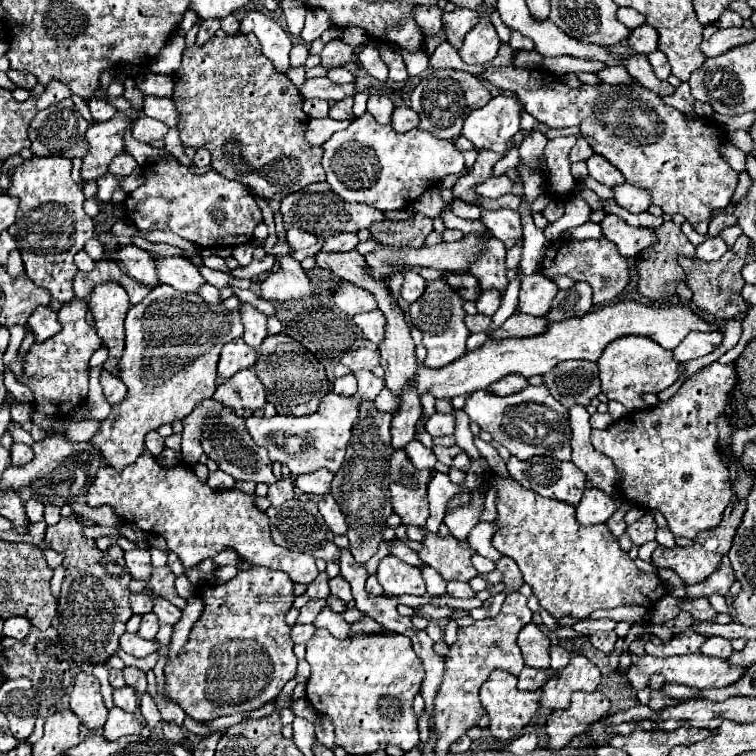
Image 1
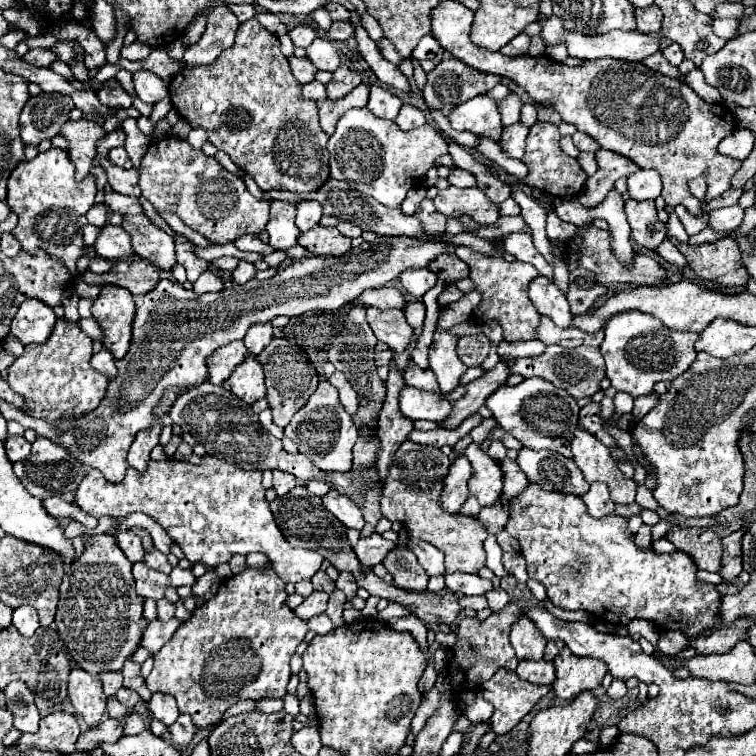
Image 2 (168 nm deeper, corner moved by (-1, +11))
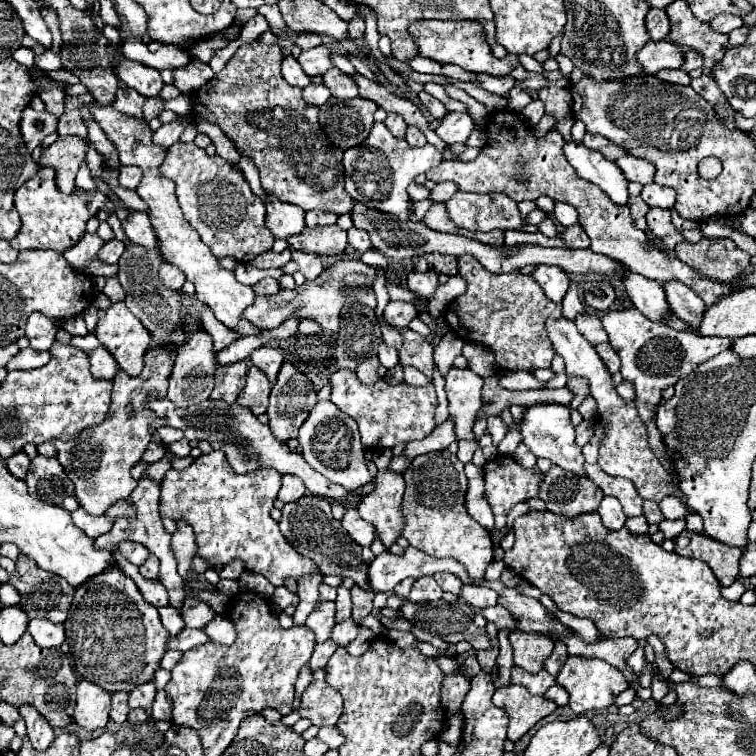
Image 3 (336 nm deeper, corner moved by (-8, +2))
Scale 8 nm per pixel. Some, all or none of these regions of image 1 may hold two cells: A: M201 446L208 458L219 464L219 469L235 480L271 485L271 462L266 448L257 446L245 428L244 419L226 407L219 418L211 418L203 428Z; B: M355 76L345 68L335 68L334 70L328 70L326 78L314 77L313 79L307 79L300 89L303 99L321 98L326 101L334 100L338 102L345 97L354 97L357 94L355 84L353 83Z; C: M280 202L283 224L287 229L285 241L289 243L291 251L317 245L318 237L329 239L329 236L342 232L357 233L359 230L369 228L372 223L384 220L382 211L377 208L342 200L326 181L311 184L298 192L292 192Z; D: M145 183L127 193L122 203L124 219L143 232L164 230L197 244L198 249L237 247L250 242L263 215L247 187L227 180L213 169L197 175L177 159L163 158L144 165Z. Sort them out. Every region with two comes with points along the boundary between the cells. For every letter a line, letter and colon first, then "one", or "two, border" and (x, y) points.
A: one
B: two, border (326, 77), (337, 83), (352, 82)
C: two, border (287, 229), (289, 227), (298, 227), (311, 231), (318, 236)
D: one

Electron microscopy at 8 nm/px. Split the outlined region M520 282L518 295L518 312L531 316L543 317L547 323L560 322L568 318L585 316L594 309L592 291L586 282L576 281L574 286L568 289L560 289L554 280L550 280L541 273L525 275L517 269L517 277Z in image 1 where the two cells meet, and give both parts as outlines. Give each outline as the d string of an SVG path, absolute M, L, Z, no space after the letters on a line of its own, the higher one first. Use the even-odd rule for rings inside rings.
M517 269L520 282L518 295L518 312L531 316L543 317L552 308L553 297L560 289L554 280L550 280L541 273L525 275Z
M576 281L568 289L559 289L553 297L552 308L543 316L547 323L560 322L568 318L585 316L594 309L592 291L586 282Z

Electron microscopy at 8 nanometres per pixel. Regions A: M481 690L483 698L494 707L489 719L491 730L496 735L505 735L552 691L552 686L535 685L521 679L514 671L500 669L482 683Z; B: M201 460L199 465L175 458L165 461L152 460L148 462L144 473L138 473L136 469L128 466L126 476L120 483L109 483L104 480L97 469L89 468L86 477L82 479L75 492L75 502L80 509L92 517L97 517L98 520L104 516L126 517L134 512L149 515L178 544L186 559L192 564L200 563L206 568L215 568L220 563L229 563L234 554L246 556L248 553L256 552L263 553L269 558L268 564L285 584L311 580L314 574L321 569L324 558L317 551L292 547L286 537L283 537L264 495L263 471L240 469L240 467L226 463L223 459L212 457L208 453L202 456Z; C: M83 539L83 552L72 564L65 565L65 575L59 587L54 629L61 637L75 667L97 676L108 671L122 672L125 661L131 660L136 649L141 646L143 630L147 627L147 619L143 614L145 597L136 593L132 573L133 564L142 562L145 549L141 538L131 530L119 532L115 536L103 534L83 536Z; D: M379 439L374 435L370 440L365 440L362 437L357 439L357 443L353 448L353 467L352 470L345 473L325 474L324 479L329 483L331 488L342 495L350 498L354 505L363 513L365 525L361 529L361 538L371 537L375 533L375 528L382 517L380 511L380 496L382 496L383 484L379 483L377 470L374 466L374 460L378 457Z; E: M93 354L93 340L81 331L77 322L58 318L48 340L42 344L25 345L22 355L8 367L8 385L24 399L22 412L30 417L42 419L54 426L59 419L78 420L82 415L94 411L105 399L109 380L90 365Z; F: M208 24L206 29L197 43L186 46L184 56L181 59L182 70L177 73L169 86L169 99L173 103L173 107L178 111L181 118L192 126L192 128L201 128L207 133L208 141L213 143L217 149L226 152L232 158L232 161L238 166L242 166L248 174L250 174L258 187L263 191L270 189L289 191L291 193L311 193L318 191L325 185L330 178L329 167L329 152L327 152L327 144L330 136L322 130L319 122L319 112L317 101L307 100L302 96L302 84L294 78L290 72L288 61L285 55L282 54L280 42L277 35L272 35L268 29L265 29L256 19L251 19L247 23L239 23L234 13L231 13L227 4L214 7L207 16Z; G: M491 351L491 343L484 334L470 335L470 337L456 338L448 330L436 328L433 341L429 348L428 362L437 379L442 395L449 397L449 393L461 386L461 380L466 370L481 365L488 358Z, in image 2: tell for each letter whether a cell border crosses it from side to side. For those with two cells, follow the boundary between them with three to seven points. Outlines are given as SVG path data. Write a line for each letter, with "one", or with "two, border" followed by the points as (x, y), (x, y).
A: one
B: one
C: two, border (115, 536), (117, 546), (132, 564)
D: one
E: one
F: two, border (241, 23), (236, 29), (233, 42), (220, 56), (207, 65), (185, 66), (182, 68)
G: two, border (459, 339), (455, 347), (455, 353), (469, 367)

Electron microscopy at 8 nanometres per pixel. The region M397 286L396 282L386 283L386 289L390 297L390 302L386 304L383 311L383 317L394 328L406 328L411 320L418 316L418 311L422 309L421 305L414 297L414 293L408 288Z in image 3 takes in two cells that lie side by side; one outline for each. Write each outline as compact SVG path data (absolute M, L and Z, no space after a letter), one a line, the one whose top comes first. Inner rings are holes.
M396 282L386 283L386 289L390 297L390 301L396 302L397 300L401 300L402 302L410 302L416 307L416 310L421 310L421 305L417 302L417 299L414 297L414 293L409 291L408 288L405 288L404 285L401 284L402 287L397 286Z
M401 300L390 301L386 306L385 311L383 311L383 317L394 328L406 328L411 320L418 316L418 310L410 302L402 302Z

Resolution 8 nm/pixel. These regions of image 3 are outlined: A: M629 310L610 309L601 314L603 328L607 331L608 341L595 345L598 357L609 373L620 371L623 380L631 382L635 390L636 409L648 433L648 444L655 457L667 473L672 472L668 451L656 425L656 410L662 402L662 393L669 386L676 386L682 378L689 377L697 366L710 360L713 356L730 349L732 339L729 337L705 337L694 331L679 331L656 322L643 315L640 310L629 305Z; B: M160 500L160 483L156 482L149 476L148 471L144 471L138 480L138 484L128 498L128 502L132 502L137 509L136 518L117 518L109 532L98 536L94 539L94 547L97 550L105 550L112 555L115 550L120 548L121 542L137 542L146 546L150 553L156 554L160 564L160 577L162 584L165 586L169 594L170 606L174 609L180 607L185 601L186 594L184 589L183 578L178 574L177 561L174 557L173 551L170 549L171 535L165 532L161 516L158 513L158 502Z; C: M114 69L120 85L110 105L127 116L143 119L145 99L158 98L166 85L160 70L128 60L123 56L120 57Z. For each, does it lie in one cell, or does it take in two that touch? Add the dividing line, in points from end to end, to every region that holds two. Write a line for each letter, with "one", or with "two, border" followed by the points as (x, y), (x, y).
A: two, border (608, 340), (619, 358), (620, 370)
B: one
C: two, border (120, 83), (133, 87), (145, 98)

